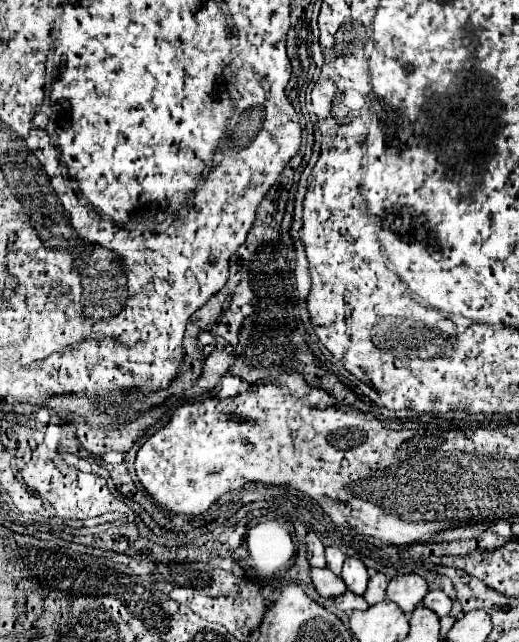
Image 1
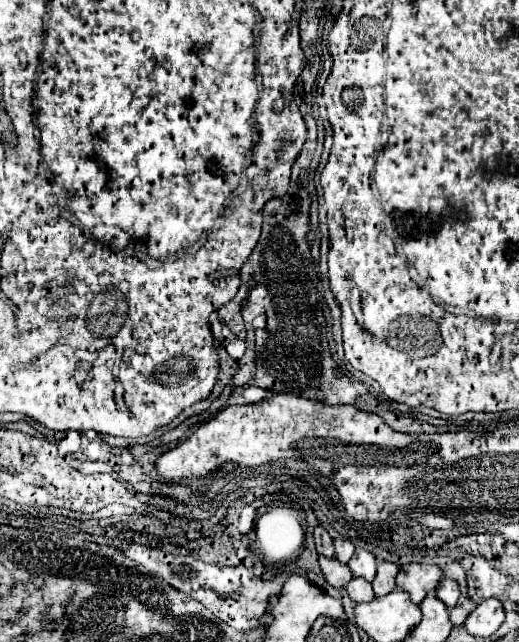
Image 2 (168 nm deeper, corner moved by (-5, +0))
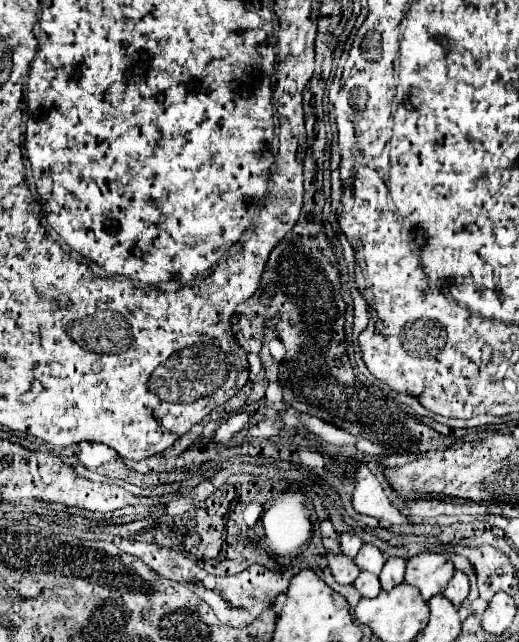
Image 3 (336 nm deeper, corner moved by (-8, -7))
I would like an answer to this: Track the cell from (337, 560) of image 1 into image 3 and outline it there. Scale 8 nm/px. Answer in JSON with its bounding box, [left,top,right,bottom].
[341,532,363,558]

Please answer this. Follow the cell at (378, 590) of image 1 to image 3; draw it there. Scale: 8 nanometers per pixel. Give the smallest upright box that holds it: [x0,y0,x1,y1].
[379,556,407,590]

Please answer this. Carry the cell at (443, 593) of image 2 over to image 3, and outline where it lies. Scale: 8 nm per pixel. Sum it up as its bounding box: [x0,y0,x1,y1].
[443,570,469,606]

